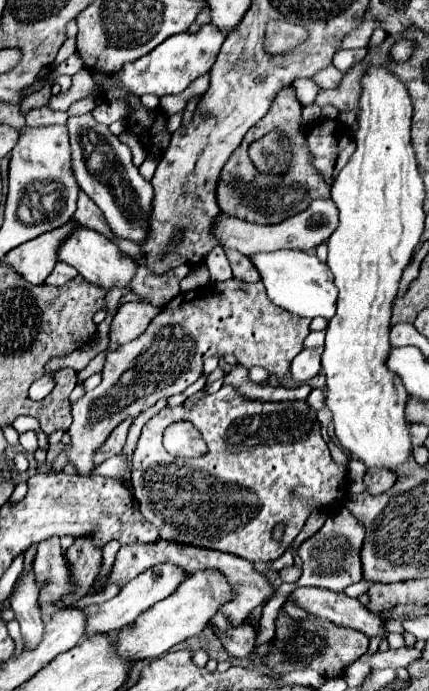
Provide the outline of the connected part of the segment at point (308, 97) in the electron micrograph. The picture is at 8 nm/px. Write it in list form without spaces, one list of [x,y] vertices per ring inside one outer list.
[[[297,79],[297,81],[293,83],[293,89],[295,89],[297,99],[299,99],[301,103],[313,103],[315,97],[319,95],[319,87],[317,87],[311,79]]]

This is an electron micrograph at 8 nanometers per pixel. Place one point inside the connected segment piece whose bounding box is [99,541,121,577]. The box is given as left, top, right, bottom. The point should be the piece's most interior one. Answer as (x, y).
(110, 550)

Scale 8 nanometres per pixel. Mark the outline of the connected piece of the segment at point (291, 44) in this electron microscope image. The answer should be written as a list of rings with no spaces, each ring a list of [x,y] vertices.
[[[269,21],[265,29],[265,51],[273,57],[277,53],[289,53],[307,41],[307,31],[287,21]]]

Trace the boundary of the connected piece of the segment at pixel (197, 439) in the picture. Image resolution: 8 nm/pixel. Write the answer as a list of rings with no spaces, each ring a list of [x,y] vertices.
[[[189,421],[171,423],[163,433],[163,445],[175,457],[199,457],[205,453],[201,433]]]

